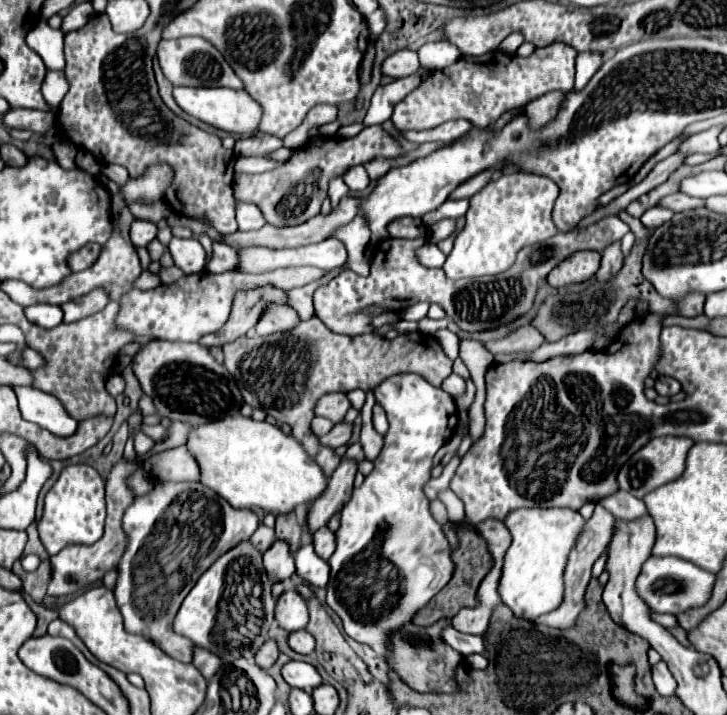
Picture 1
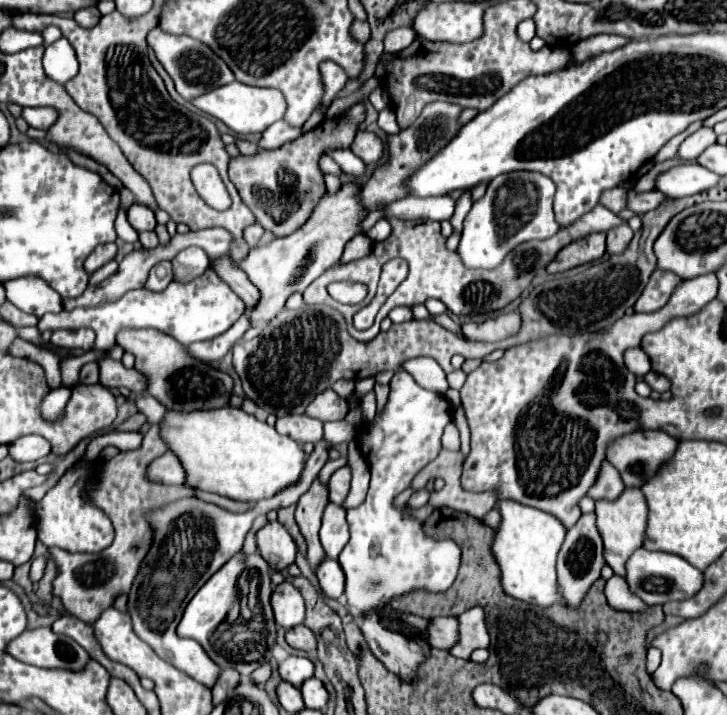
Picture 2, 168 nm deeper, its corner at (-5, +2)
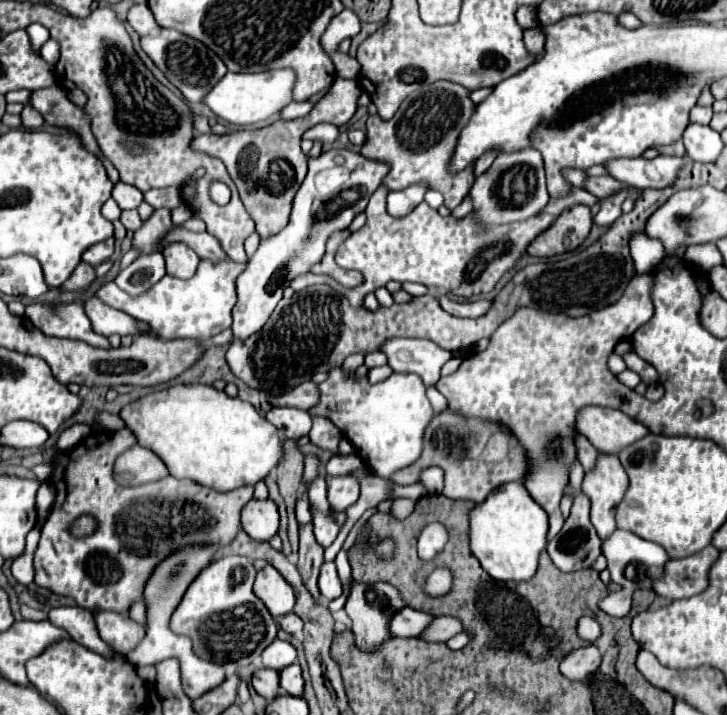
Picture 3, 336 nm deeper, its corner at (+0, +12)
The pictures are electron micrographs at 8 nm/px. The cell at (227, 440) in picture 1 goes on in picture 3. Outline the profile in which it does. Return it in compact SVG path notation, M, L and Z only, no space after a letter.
M177 384L165 390L153 392L125 406L121 410L121 418L135 432L135 436L139 436L139 444L143 448L151 448L167 464L171 476L189 478L201 486L209 486L223 492L235 490L247 484L255 486L283 460L283 454L285 454L283 440L277 428L273 428L273 424L267 422L267 418L261 416L253 408L253 404L243 402L239 398L231 398L225 392L215 390L213 386Z

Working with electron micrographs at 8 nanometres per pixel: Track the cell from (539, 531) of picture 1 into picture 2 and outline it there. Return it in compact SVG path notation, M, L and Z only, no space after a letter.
M504 500L498 502L496 508L502 522L496 528L492 540L492 556L496 556L496 564L500 566L500 580L504 592L538 606L552 606L560 600L564 602L556 580L556 556L564 542L566 528L552 514L524 506L520 502Z

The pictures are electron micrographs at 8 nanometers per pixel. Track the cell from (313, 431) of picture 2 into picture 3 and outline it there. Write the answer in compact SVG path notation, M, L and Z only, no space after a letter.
M273 406L267 412L267 420L279 428L279 434L283 434L285 438L301 438L307 436L311 430L311 414L307 410L299 410L299 408L281 408L281 406Z

